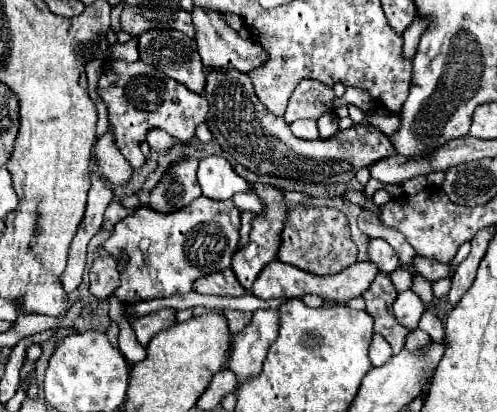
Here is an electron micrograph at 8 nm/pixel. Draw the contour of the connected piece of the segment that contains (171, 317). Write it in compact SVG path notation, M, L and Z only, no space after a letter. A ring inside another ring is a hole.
M165 308L165 310L157 310L157 312L151 312L151 314L143 316L143 318L133 320L133 322L131 322L131 328L133 328L139 344L141 344L141 346L147 346L149 340L151 340L157 332L171 328L173 322L177 322L177 320L175 320L175 314L177 314L175 308Z

